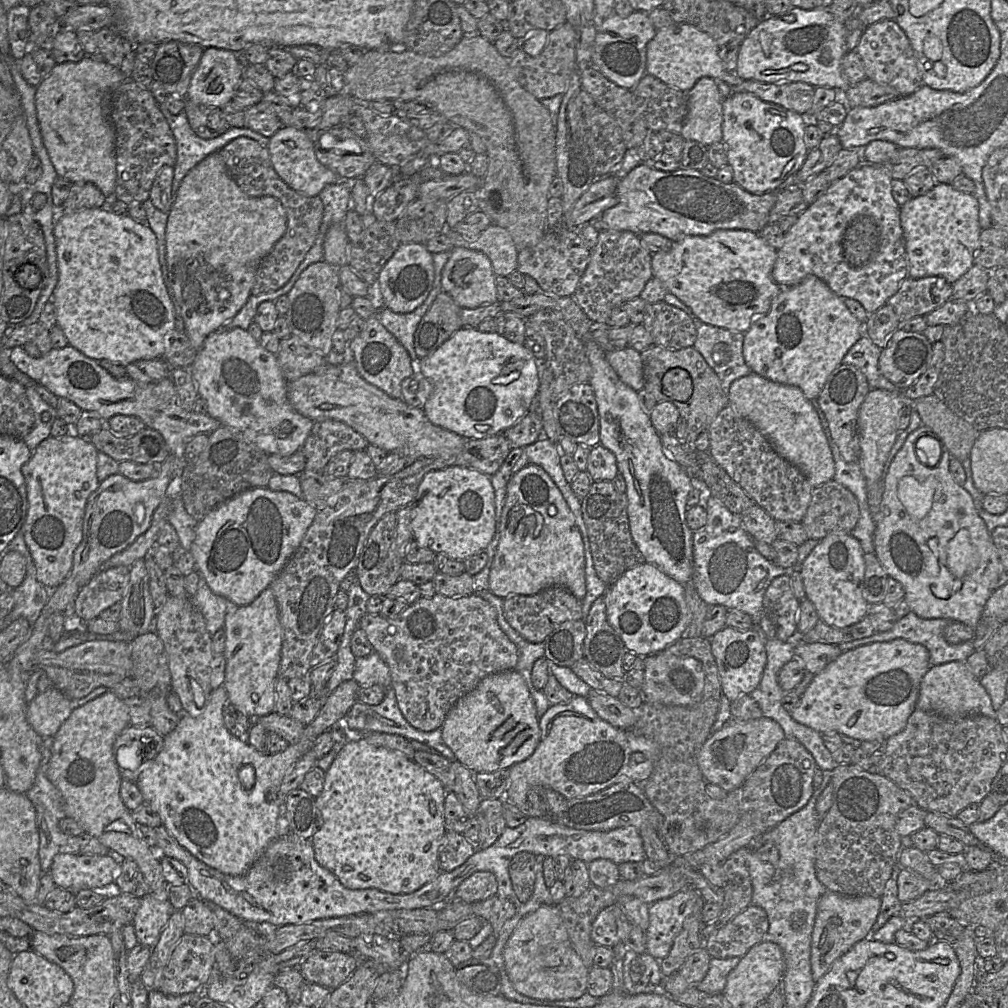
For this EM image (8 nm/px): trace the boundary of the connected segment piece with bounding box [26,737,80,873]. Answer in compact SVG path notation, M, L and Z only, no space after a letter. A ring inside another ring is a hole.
M53 737L43 738L40 766L37 770L33 786L26 793L36 810L37 827L39 832L39 859L43 873L49 872L55 855L64 853L80 854L78 837L63 833L59 827L60 820L66 817L64 801L60 791L47 777L47 769L52 755L53 742Z

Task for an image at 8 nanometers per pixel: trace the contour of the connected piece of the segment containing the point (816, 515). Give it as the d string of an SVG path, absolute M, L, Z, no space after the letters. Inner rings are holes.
M832 479L813 488L811 501L801 523L808 540L821 540L835 531L850 533L859 517L860 509L855 495Z

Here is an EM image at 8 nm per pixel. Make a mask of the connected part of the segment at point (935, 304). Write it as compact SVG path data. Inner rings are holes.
M907 277L887 304L895 311L900 325L917 316L926 316L952 298L952 284L943 277Z

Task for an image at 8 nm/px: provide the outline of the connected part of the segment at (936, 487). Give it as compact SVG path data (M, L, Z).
M921 425L916 430L908 435L903 446L895 455L889 470L884 479L884 492L882 498L882 519L875 523L874 532L874 554L883 565L888 577L892 577L899 581L905 591L904 599L908 603L912 612L917 616L924 619L932 618L944 618L955 621L960 621L966 625L976 628L979 621L983 617L984 606L991 596L991 594L998 588L998 579L1001 574L1001 563L995 544L993 542L991 532L988 530L986 523L978 514L976 510L975 502L970 493L961 485L959 485L949 469L950 459L952 455L942 445L942 455L938 464L934 467L929 467L921 463L915 454L916 441L923 436L937 437L933 431L925 426Z

